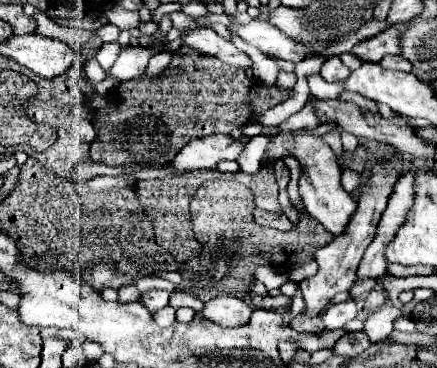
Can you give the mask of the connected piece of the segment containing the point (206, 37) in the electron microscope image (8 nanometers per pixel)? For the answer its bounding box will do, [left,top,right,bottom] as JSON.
[181,28,251,68]

